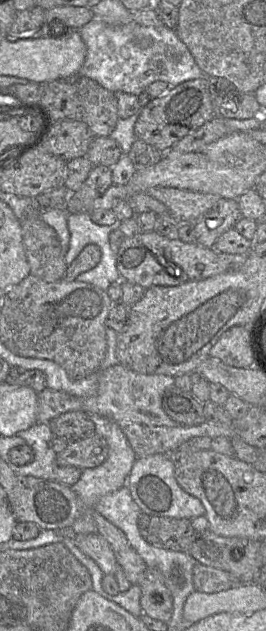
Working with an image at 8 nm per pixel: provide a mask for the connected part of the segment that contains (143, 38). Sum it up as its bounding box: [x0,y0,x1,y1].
[78,17,204,96]

